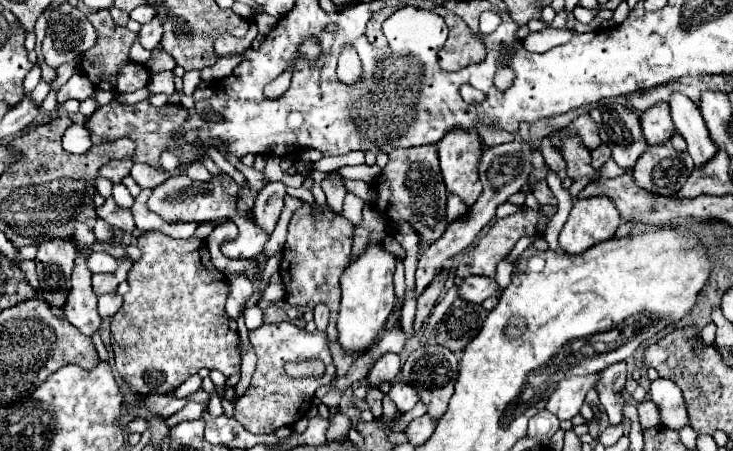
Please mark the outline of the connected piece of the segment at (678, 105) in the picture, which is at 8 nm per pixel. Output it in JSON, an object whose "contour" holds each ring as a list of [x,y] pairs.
{"contour":[[[673,94],[669,106],[675,128],[685,138],[687,152],[691,154],[695,168],[703,166],[703,162],[709,162],[717,154],[717,146],[709,136],[701,110],[683,94]]]}

